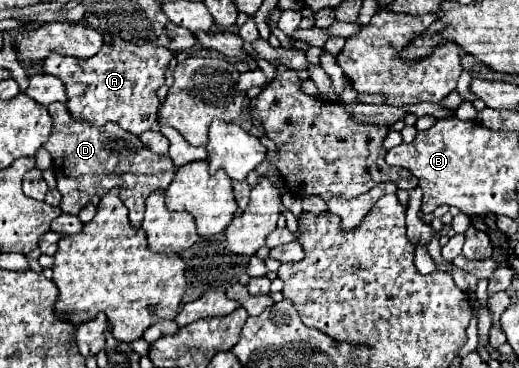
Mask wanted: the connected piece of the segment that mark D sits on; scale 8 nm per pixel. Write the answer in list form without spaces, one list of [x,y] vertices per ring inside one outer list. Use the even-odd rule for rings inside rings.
[[[53,103],[47,109],[53,119],[53,131],[43,147],[53,157],[53,171],[57,177],[57,189],[61,193],[61,211],[77,215],[93,195],[105,195],[109,189],[117,187],[121,191],[121,201],[129,209],[131,225],[135,229],[141,227],[145,199],[159,189],[165,191],[175,177],[177,167],[171,157],[149,151],[145,145],[141,145],[139,137],[123,131],[115,123],[93,127],[81,119],[73,119],[63,103]]]

